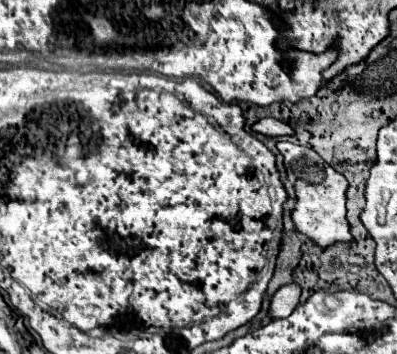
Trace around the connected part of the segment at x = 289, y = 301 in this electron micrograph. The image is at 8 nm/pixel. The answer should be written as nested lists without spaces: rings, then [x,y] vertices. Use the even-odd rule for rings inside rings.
[[[286,284],[286,286],[282,286],[282,288],[274,294],[274,298],[272,298],[270,318],[290,316],[292,310],[298,306],[300,292],[302,292],[302,288],[300,288],[298,284]]]

